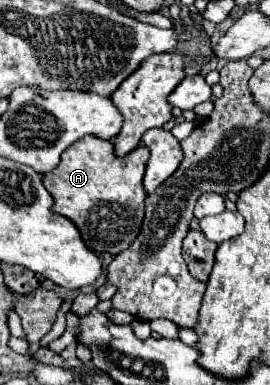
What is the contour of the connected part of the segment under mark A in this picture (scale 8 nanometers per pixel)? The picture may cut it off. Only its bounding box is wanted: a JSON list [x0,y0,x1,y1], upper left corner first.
[42,136,150,256]

